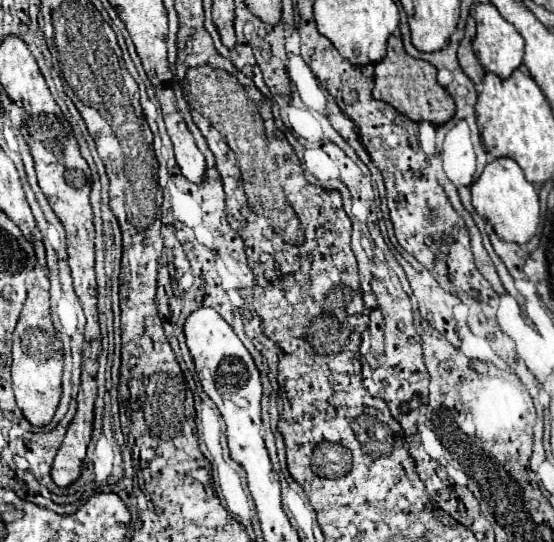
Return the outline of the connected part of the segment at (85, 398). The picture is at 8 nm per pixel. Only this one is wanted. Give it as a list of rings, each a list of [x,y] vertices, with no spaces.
[[[82,379],[82,385],[84,389],[78,397],[78,411],[66,431],[66,437],[52,465],[52,479],[58,487],[68,487],[80,477],[82,461],[86,457],[86,447],[92,435],[96,379]]]

